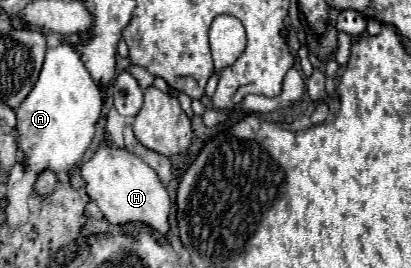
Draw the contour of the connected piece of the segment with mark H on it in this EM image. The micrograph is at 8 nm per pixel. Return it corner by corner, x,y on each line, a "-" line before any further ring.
100,145
94,157
88,163
80,165
80,175
86,181
86,193
102,209
106,221
116,225
134,221
144,223
162,235
168,233
170,195
156,171
150,165
146,165
140,157
128,153
126,149

